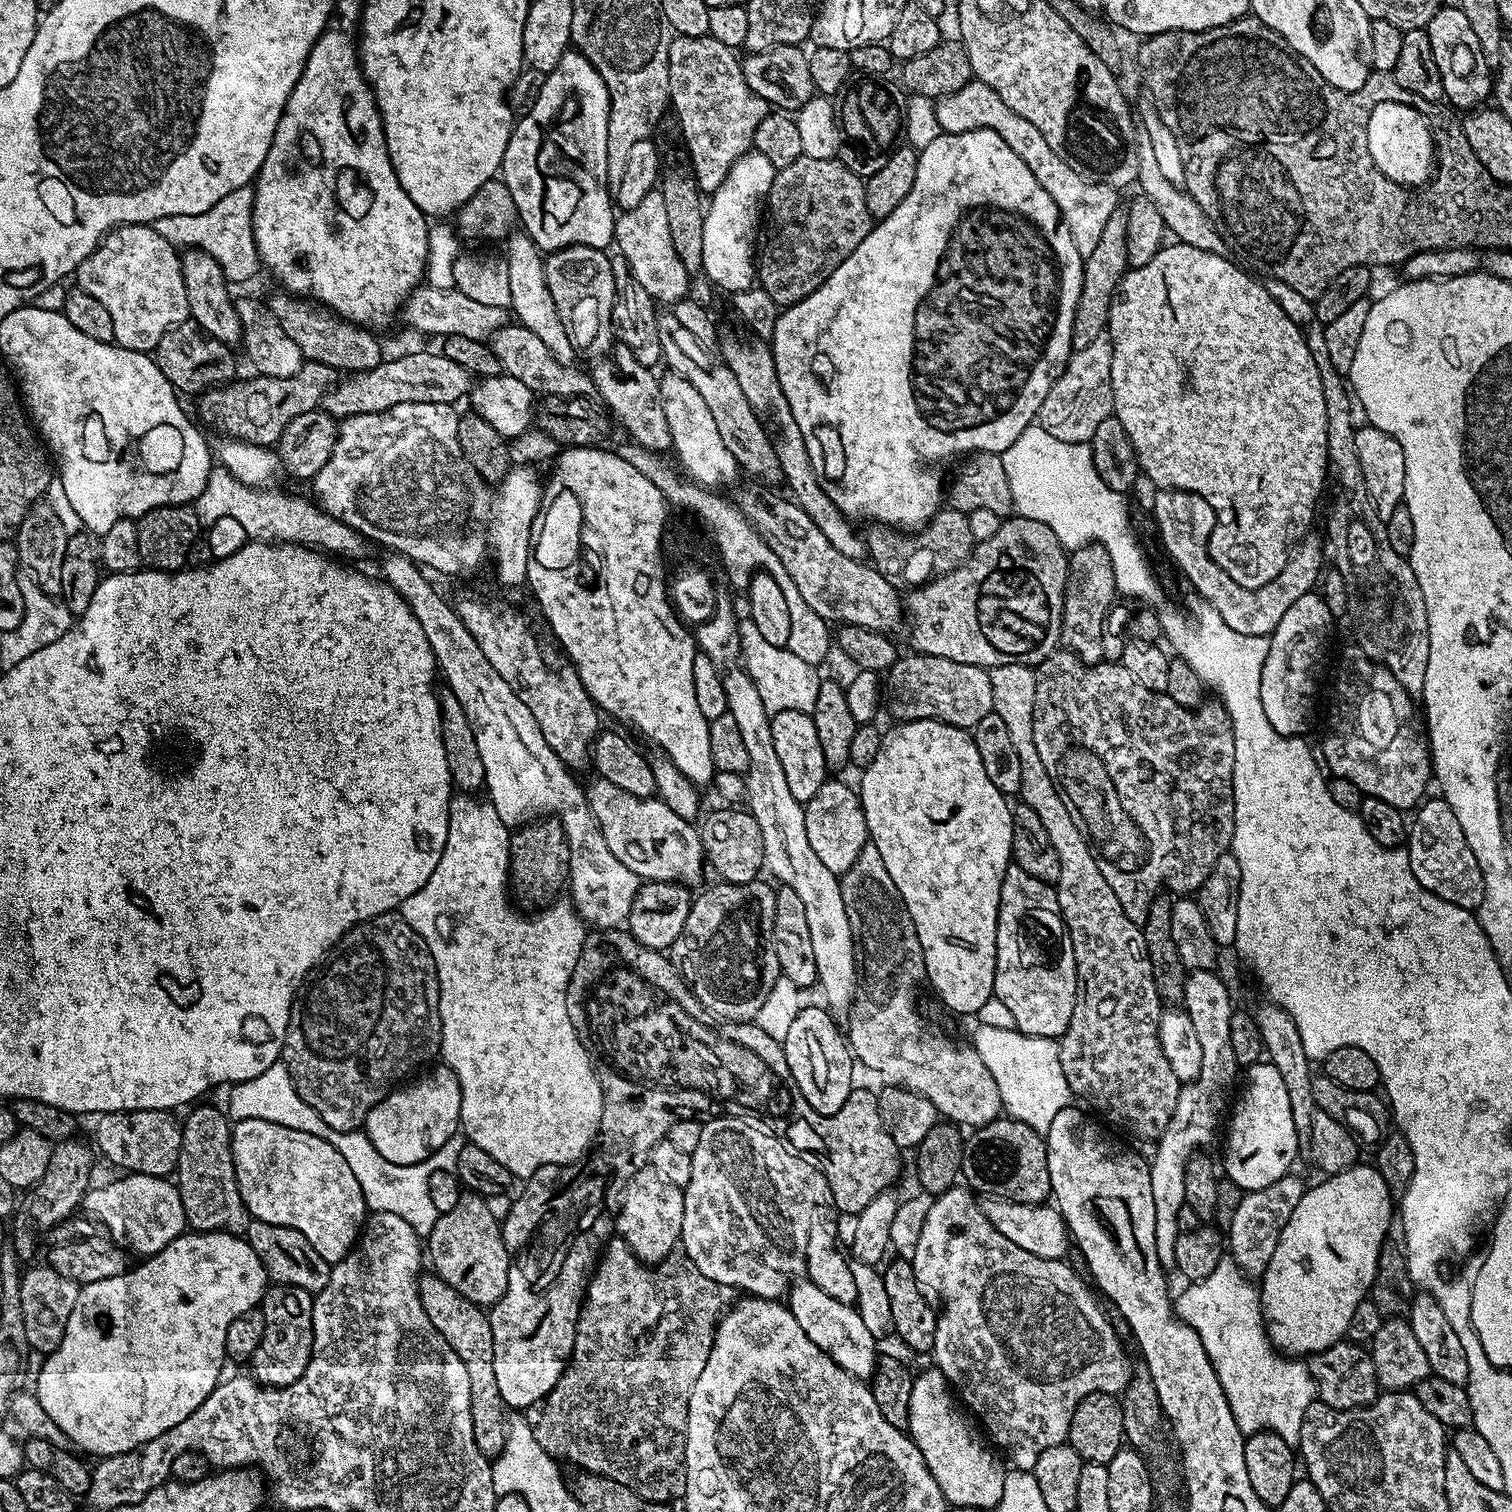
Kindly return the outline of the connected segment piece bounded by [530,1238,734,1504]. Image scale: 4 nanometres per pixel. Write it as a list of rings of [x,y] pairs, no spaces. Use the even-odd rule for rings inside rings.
[[[613,1238],[608,1241],[595,1269],[594,1275],[590,1281],[591,1287],[594,1289],[601,1288],[601,1292],[587,1293],[586,1299],[582,1305],[583,1315],[580,1317],[580,1321],[576,1324],[576,1337],[574,1338],[574,1346],[572,1347],[572,1355],[565,1367],[564,1373],[558,1378],[558,1382],[554,1386],[554,1390],[550,1390],[550,1394],[545,1396],[540,1401],[538,1407],[531,1413],[530,1423],[534,1430],[534,1438],[538,1438],[538,1446],[542,1446],[542,1450],[546,1450],[549,1456],[555,1458],[557,1461],[565,1462],[569,1460],[570,1463],[576,1464],[577,1469],[593,1472],[595,1476],[605,1476],[610,1478],[614,1482],[622,1482],[627,1488],[633,1488],[640,1497],[644,1500],[650,1500],[657,1504],[667,1504],[669,1502],[676,1502],[683,1497],[686,1490],[686,1446],[688,1445],[688,1411],[690,1410],[690,1394],[694,1390],[694,1382],[698,1382],[698,1377],[701,1376],[702,1370],[706,1370],[706,1358],[710,1358],[710,1350],[712,1349],[712,1343],[714,1342],[714,1334],[716,1333],[716,1325],[720,1322],[720,1317],[728,1311],[730,1305],[734,1300],[734,1289],[725,1284],[719,1284],[714,1282],[714,1278],[706,1278],[706,1274],[702,1274],[702,1270],[698,1270],[698,1266],[694,1266],[694,1262],[690,1262],[690,1258],[684,1255],[683,1251],[677,1250],[672,1253],[671,1256],[667,1256],[665,1260],[661,1260],[659,1264],[655,1266],[649,1266],[638,1259],[638,1257],[630,1250],[630,1246],[625,1240],[619,1238]]]

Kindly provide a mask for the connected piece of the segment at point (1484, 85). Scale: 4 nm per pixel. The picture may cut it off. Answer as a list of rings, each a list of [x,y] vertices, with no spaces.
[[[1441,6],[1430,18],[1427,29],[1430,38],[1430,50],[1434,50],[1434,62],[1438,62],[1438,70],[1442,74],[1444,100],[1456,110],[1475,110],[1485,103],[1484,100],[1493,95],[1494,72],[1486,62],[1486,54],[1482,54],[1482,45],[1470,30],[1470,22],[1466,14],[1458,6]]]

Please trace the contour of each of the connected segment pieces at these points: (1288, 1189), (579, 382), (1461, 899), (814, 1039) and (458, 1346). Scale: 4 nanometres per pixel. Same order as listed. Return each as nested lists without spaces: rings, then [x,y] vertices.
[[[1289,1174],[1278,1178],[1278,1182],[1270,1182],[1262,1190],[1244,1192],[1241,1200],[1237,1202],[1232,1212],[1232,1221],[1228,1224],[1226,1232],[1226,1248],[1230,1259],[1235,1262],[1249,1278],[1263,1277],[1266,1266],[1270,1266],[1270,1258],[1278,1246],[1278,1238],[1290,1222],[1290,1214],[1294,1214],[1294,1206],[1303,1198],[1306,1184]]]
[[[509,322],[498,329],[490,338],[491,348],[494,354],[498,354],[498,362],[501,369],[507,375],[518,378],[534,394],[541,397],[567,396],[569,398],[588,398],[596,391],[591,375],[575,363],[563,364],[550,354],[550,350],[538,335],[530,329],[526,329],[517,322]]]
[[[1425,799],[1415,809],[1416,821],[1411,821],[1406,841],[1410,870],[1414,870],[1414,878],[1418,878],[1430,894],[1459,908],[1479,909],[1484,897],[1484,879],[1478,858],[1474,858],[1474,850],[1470,850],[1470,842],[1466,842],[1466,834],[1462,834],[1454,810],[1450,810],[1444,799],[1435,799]]]
[[[801,1007],[800,1013],[787,1031],[783,1042],[784,1053],[792,1080],[806,1098],[808,1105],[818,1114],[833,1116],[840,1110],[853,1090],[854,1057],[841,1025],[839,1028],[832,1021],[833,1013],[827,1007],[819,1007]]]
[[[435,1274],[421,1275],[420,1301],[422,1310],[426,1310],[426,1318],[434,1322],[434,1330],[446,1338],[454,1354],[462,1358],[466,1366],[470,1378],[470,1422],[474,1422],[474,1442],[478,1442],[482,1455],[495,1458],[506,1446],[510,1412],[498,1391],[498,1381],[494,1379],[494,1334],[490,1330],[489,1313],[479,1304],[459,1296],[454,1286]]]

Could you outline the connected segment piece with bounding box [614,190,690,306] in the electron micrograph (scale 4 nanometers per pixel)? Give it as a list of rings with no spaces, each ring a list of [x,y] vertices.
[[[654,190],[638,202],[638,206],[625,208],[617,215],[614,244],[619,255],[626,258],[633,278],[661,305],[671,306],[689,295],[690,275],[682,266],[682,258],[674,250],[674,241],[670,238],[670,225],[666,215],[666,198],[663,191]]]

